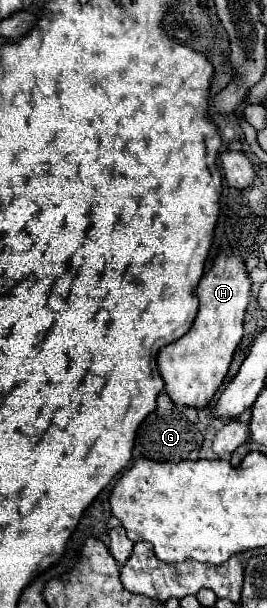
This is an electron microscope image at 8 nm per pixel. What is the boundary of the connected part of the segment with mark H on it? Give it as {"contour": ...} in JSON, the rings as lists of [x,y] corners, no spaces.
{"contour":[[[235,252],[219,254],[199,286],[199,312],[191,330],[177,342],[159,350],[157,368],[165,380],[165,392],[175,406],[189,406],[195,410],[207,408],[219,386],[223,384],[233,352],[243,338],[243,314],[249,302],[251,282],[247,278],[243,260]]]}

